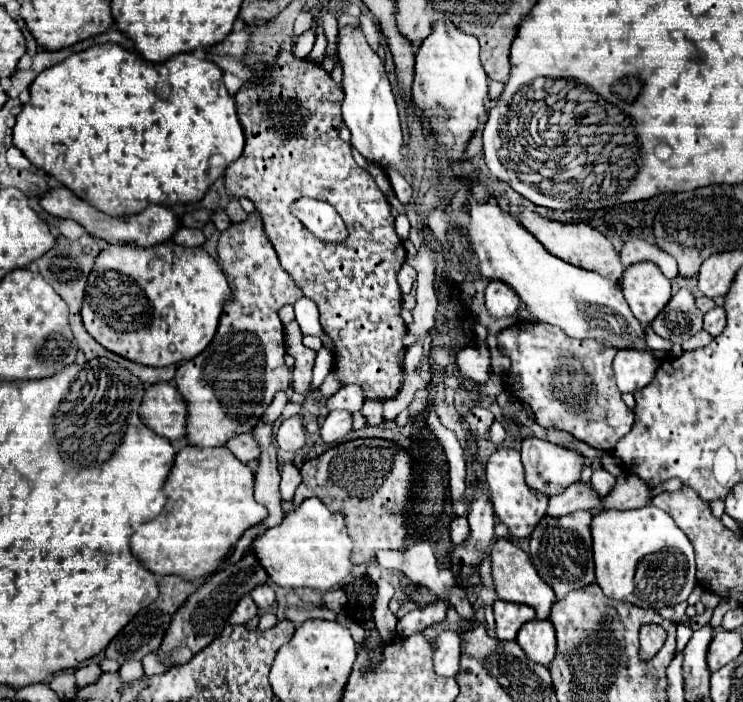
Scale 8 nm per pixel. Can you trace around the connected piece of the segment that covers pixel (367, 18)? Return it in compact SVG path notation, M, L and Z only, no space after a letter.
M362 8L362 12L366 12L366 14L360 16L360 28L362 28L362 32L364 32L364 36L366 36L368 44L370 44L370 48L372 48L372 50L378 50L378 40L380 40L380 36L378 36L378 28L376 28L376 24L374 24L374 18L372 18L372 14L368 14L366 8Z

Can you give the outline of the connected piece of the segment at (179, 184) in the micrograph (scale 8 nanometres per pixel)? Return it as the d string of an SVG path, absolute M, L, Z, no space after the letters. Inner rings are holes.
M106 42L98 46L90 46L88 50L76 52L74 56L66 58L64 62L46 68L30 86L30 102L24 104L22 112L16 116L16 126L12 128L12 142L16 148L22 150L22 154L40 170L46 174L54 176L60 180L64 186L68 186L76 196L82 200L90 202L98 210L104 210L106 214L112 216L128 216L142 212L150 204L164 204L172 206L176 202L198 202L204 198L206 190L216 182L220 174L224 174L226 166L238 160L244 152L244 132L238 122L238 114L234 108L234 98L228 94L224 82L222 82L222 70L210 62L210 60L200 60L194 54L176 54L166 62L148 62L144 60L136 50L126 50L120 44ZM212 156L222 156L224 164L210 164Z

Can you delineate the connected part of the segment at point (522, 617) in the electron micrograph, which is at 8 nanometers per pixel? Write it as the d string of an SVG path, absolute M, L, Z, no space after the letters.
M496 600L494 602L494 618L496 618L496 638L498 640L514 640L522 624L534 620L534 608L514 602Z

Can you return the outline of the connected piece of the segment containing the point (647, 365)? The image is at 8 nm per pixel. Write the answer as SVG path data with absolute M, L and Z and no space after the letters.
M618 352L614 358L616 386L620 394L634 394L650 384L658 362L648 352Z

